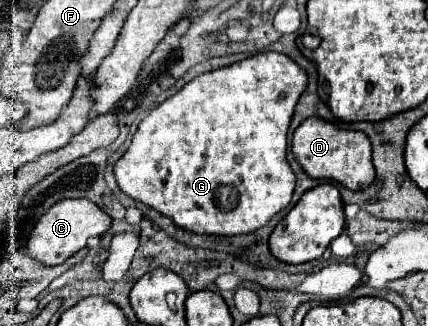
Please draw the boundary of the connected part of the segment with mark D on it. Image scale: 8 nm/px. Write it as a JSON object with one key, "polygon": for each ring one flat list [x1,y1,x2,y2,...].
{"polygon":[[312,116,300,124,294,132,292,150,300,162,300,166,308,172,308,176,318,180,336,180,350,190,368,188,374,180,374,164,372,164,372,144,364,132,344,130,334,126,328,120]]}

